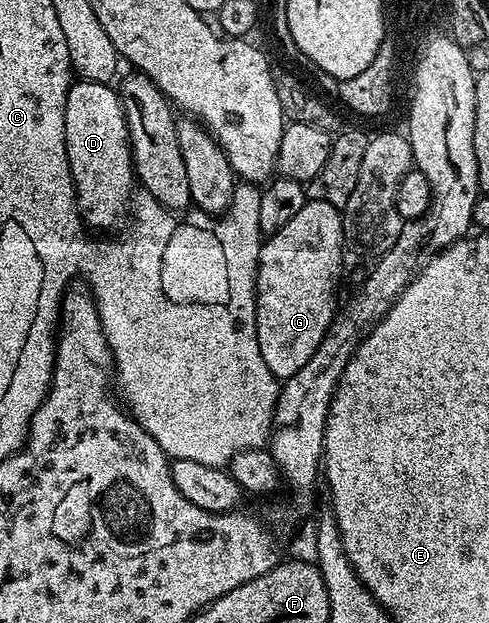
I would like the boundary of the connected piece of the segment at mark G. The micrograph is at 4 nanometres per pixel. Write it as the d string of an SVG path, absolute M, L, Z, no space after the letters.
M308 199L307 203L302 206L293 218L286 222L285 226L277 230L276 233L268 235L263 242L263 248L259 251L259 265L255 271L255 313L257 314L257 342L261 346L261 358L265 358L265 366L269 366L269 370L274 374L276 380L282 382L288 380L293 374L297 374L297 370L301 370L301 366L305 366L305 362L309 362L309 358L313 358L317 346L321 346L321 342L325 338L325 334L331 325L331 319L337 311L337 303L335 304L335 291L339 288L339 275L343 272L343 250L345 251L345 243L343 237L343 213L340 209L334 208L329 202L324 200Z

